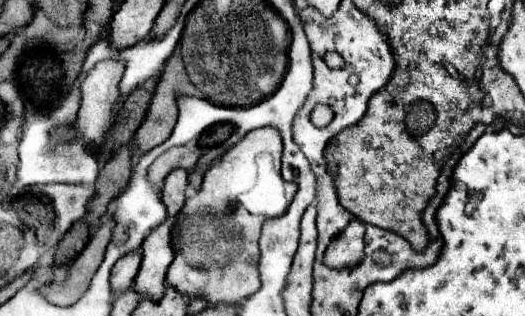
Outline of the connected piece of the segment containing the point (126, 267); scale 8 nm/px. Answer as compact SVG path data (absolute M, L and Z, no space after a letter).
M130 252L114 264L112 276L110 276L110 288L114 296L118 296L120 292L132 286L138 268L140 268L140 252Z

